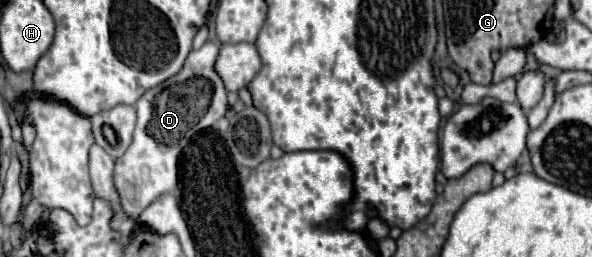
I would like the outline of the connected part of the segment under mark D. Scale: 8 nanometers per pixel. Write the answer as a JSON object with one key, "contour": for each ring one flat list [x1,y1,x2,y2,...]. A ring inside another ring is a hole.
{"contour":[[206,41,198,51,190,51,180,73,160,83,158,87,148,89,148,93,144,93,144,97,140,97,136,103,138,123,134,141,124,157,116,159,114,167,116,189,124,201,124,211,132,219,138,219,142,209,146,209,156,197,176,189,180,151,198,131,212,127,218,119,224,117,228,109,226,87,214,69,218,53,220,43]]}

